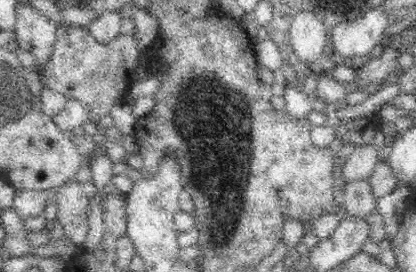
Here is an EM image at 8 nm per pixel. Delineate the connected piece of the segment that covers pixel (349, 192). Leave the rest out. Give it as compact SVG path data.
M369 179L346 182L342 187L344 201L340 204L351 218L367 219L378 210L378 197Z

